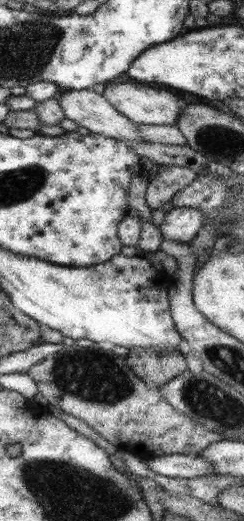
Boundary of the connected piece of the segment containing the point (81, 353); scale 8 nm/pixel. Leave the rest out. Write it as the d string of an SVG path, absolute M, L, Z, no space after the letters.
M70 343L57 357L44 359L26 373L37 384L38 393L48 401L48 408L53 406L80 418L105 440L115 444L119 450L129 451L145 461L155 456L167 455L197 457L207 449L208 444L221 438L218 432L207 430L203 425L177 412L171 404L167 403L167 400L161 397L159 388L149 388L129 367L125 358L114 352L105 352L99 348L81 348Z

